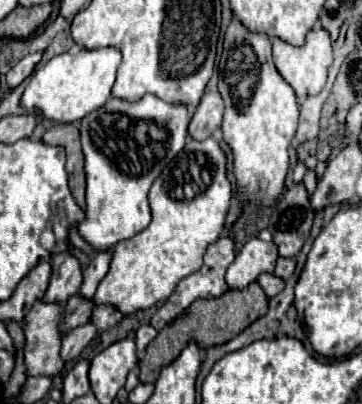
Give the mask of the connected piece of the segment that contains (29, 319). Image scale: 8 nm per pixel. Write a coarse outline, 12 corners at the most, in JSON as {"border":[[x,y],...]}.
{"border":[[36,301],[24,317],[28,375],[64,371],[64,303]]}

